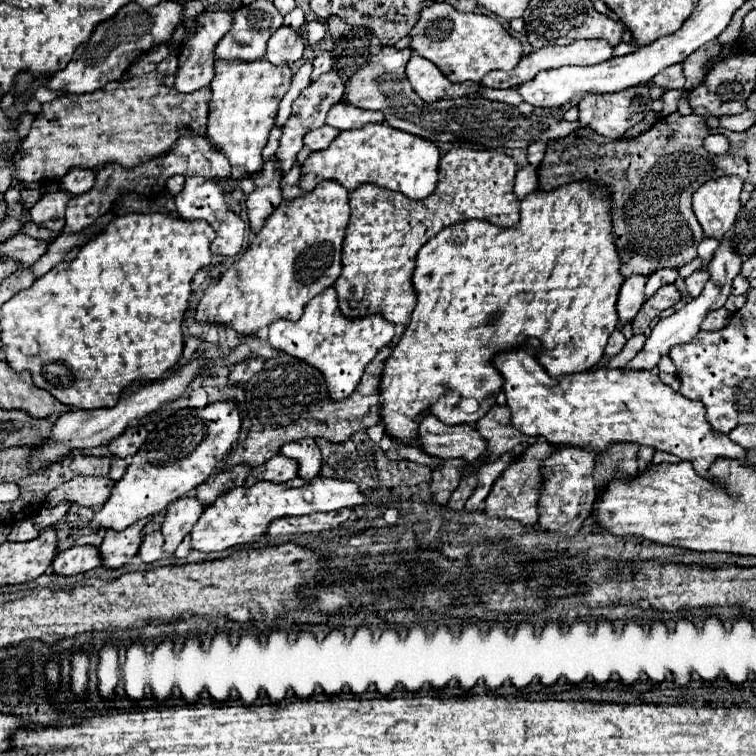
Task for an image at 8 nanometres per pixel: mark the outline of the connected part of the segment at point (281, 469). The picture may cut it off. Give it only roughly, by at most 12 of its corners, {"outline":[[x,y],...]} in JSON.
{"outline":[[275,455],[255,467],[245,485],[285,483],[297,477],[295,461]]}

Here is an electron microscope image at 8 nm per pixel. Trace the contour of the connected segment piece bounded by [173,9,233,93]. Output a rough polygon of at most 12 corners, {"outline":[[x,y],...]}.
{"outline":[[203,11],[179,47],[175,89],[191,93],[213,79],[213,49],[233,15]]}

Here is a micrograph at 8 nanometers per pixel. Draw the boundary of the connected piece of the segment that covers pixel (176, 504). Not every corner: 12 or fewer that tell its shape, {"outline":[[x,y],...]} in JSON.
{"outline":[[193,495],[167,507],[163,549],[173,553],[203,513]]}

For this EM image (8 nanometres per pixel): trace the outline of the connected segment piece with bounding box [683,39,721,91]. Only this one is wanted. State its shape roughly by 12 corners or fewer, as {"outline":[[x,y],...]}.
{"outline":[[717,39],[683,63],[685,91],[695,89],[707,73],[705,61],[719,55]]}

